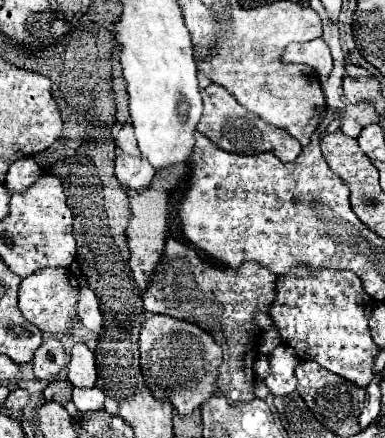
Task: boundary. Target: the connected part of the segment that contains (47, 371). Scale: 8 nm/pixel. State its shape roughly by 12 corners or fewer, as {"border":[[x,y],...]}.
{"border":[[58,338],[36,350],[32,370],[36,380],[52,380],[66,366]]}

